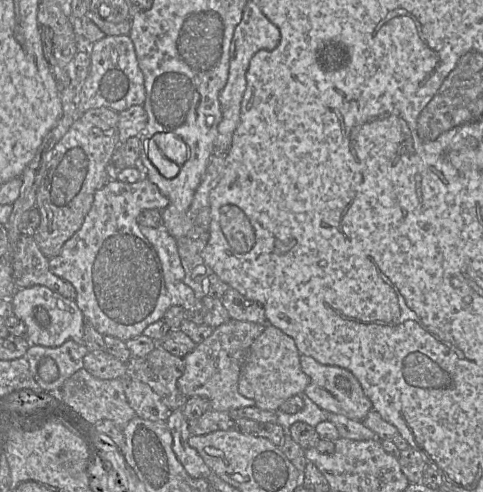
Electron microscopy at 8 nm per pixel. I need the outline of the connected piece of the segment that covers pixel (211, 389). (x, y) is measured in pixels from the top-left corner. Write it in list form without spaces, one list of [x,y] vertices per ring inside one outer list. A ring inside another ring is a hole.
[[[230,319],[214,328],[212,334],[183,357],[185,369],[177,381],[179,391],[186,397],[206,398],[211,410],[229,412],[255,406],[255,401],[239,393],[238,381],[251,344],[265,330],[266,324]]]

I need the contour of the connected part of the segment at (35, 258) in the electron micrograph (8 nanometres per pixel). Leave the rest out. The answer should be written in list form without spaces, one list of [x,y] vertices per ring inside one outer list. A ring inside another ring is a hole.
[[[20,236],[15,246],[11,265],[17,289],[42,285],[63,297],[75,300],[75,288],[71,283],[50,271],[49,259],[40,251],[33,236]]]

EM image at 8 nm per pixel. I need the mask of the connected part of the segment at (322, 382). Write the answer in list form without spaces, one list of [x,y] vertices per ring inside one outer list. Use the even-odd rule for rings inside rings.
[[[300,355],[302,371],[309,377],[310,382],[304,393],[321,409],[343,415],[349,419],[363,421],[372,410],[372,403],[365,395],[357,378],[347,369],[338,366],[324,365],[310,356]]]

